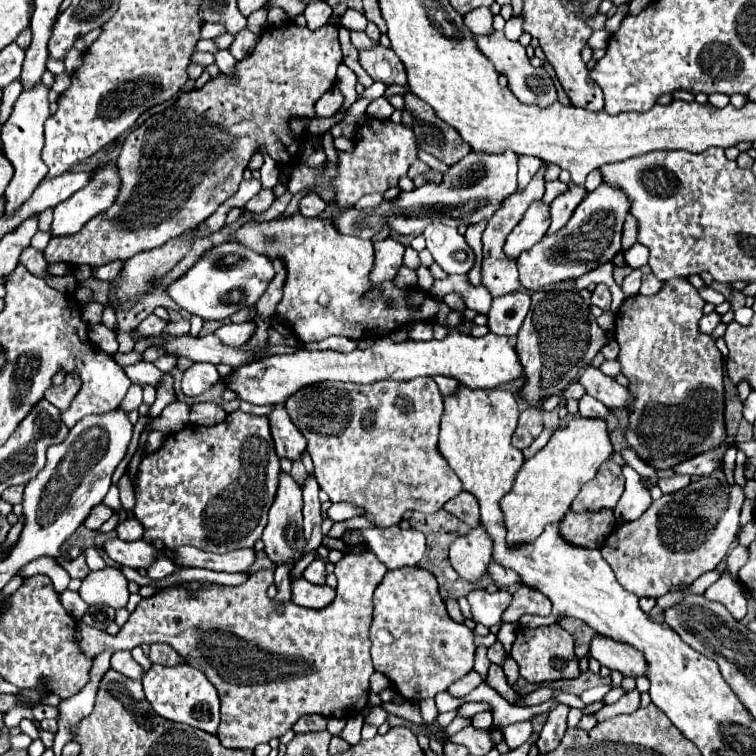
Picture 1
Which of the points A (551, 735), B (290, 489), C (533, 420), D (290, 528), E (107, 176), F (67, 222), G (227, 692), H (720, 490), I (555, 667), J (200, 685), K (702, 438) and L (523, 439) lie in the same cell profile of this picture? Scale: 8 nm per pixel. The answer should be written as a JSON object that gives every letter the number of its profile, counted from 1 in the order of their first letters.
{"A":1,"B":2,"C":3,"D":2,"E":4,"F":4,"G":5,"H":6,"I":7,"J":8,"K":9,"L":3}

